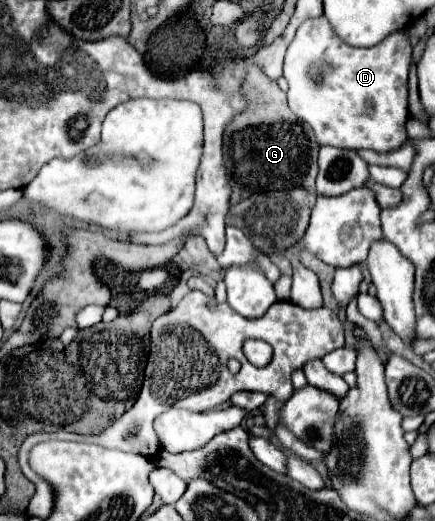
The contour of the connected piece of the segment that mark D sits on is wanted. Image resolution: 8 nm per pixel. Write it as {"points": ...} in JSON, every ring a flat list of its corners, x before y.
{"points":[[325,16,307,20,285,54,289,108,313,128,319,146,393,152,407,142,409,66,411,44,403,30,389,34,377,46,355,48,333,32]]}

